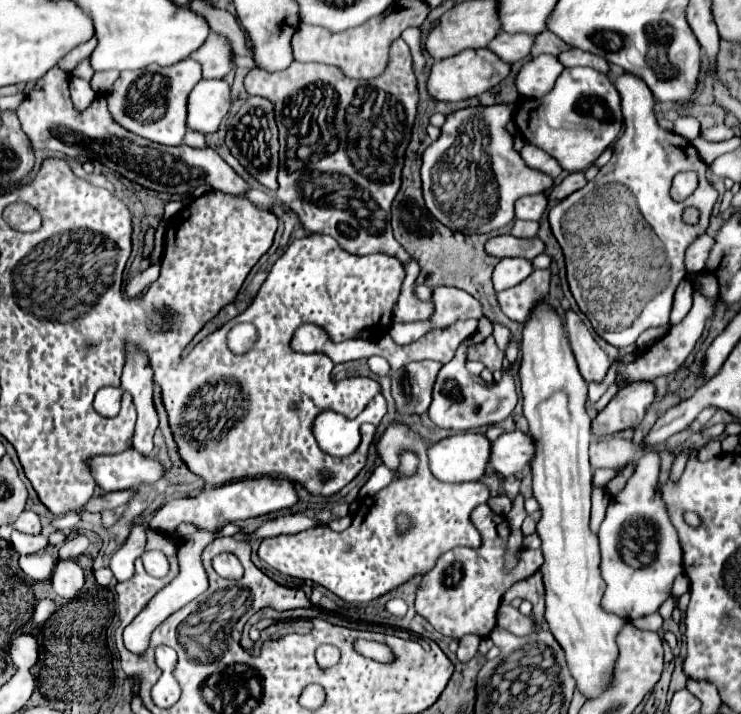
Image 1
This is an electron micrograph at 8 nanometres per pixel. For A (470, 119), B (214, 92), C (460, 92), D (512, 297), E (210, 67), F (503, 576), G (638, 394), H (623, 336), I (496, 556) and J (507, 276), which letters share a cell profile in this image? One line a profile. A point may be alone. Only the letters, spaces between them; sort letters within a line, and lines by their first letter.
A
B
C
D
E
F I
G
H
J

